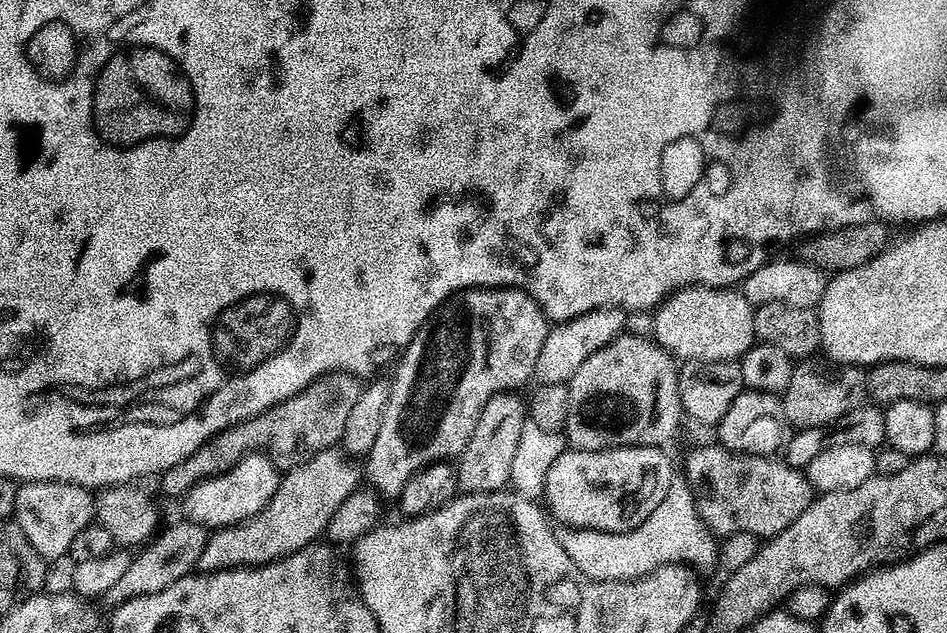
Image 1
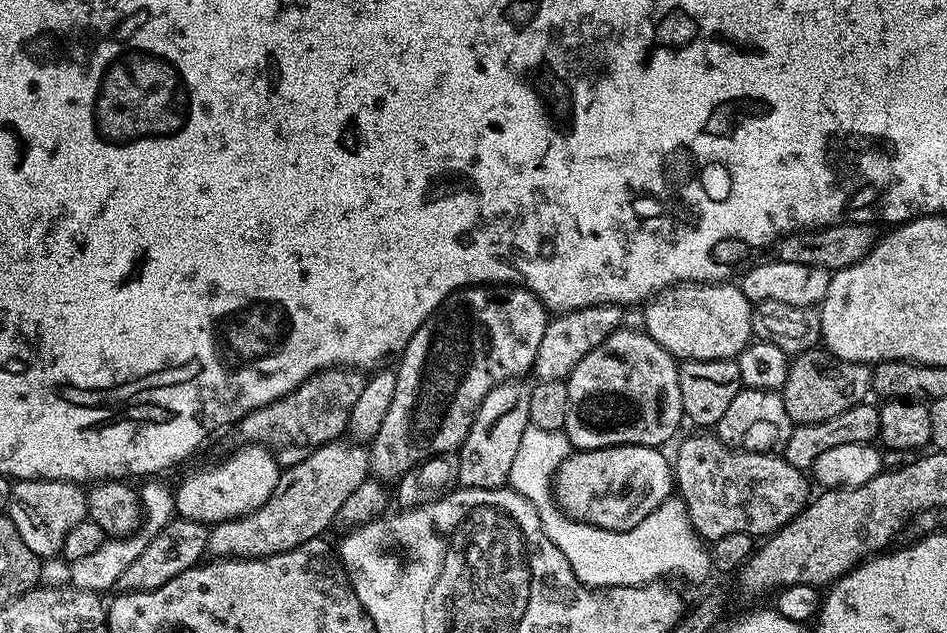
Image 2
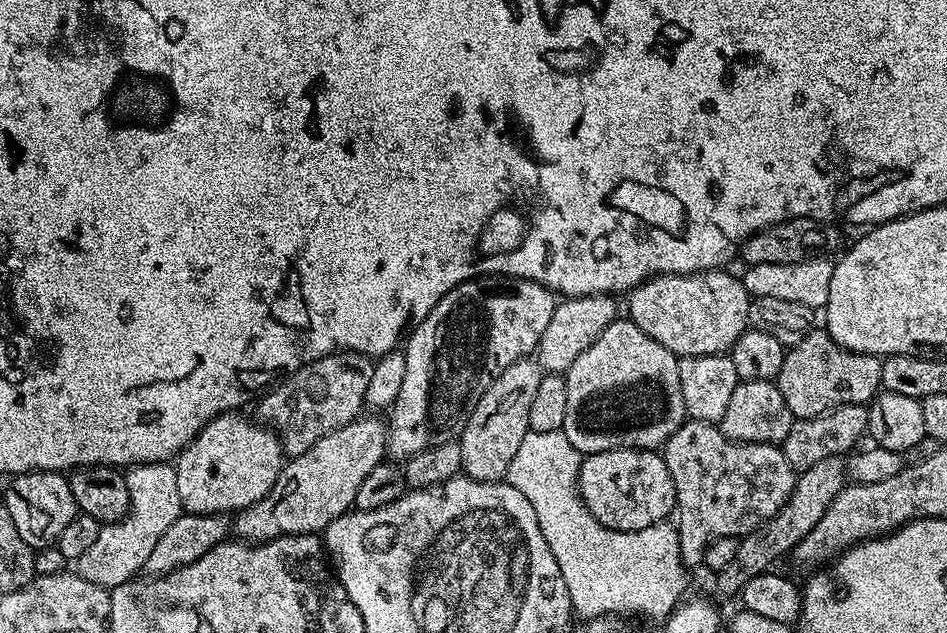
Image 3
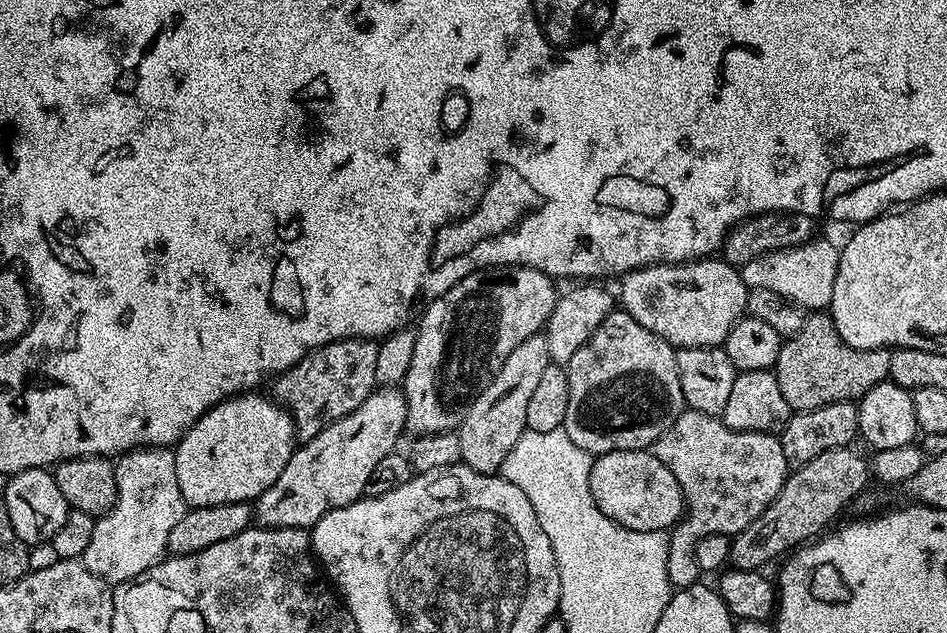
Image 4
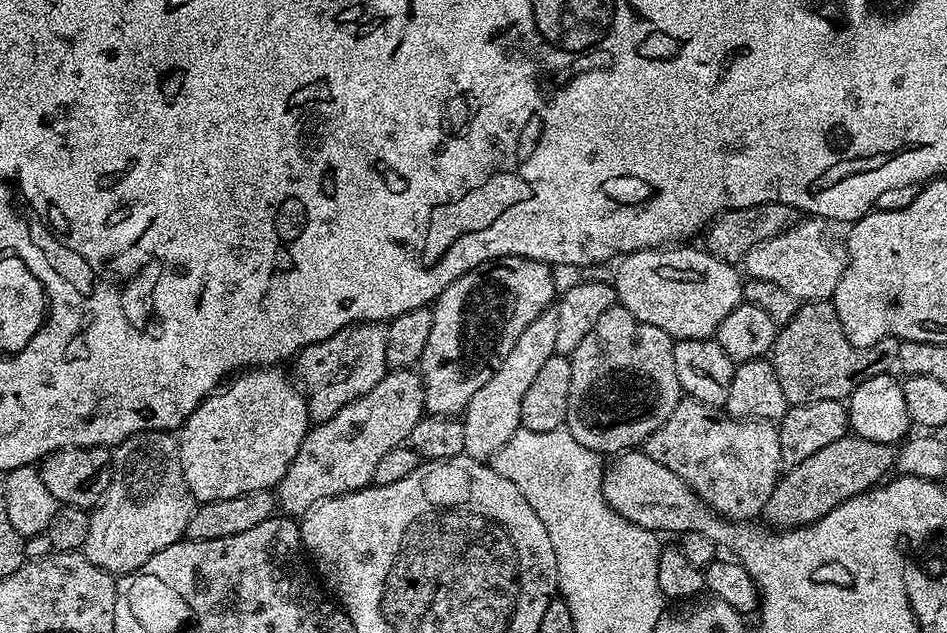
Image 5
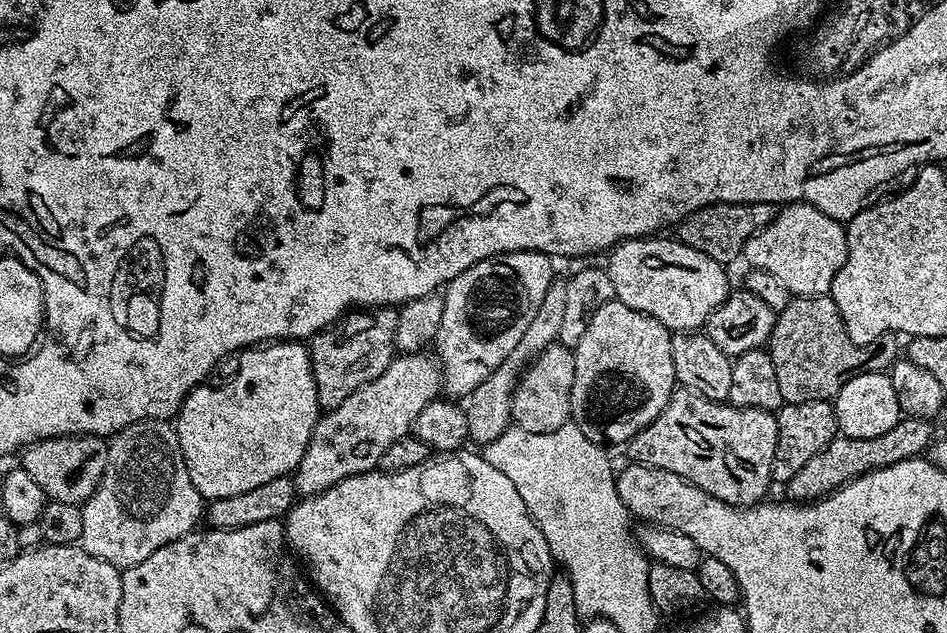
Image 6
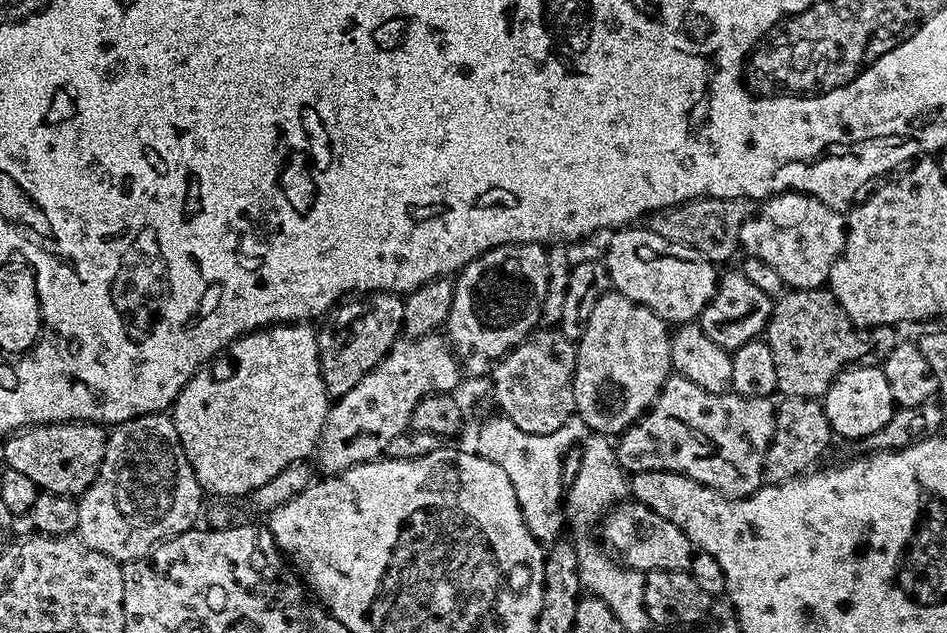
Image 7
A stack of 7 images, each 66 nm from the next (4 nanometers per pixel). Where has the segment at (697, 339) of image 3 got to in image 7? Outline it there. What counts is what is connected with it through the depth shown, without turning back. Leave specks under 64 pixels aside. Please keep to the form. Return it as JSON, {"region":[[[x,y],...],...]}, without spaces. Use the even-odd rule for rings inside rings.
{"region":[[[625,226],[613,231],[608,240],[608,249],[602,255],[602,263],[608,269],[608,283],[626,298],[646,306],[662,317],[669,325],[686,324],[695,321],[710,298],[716,293],[718,268],[698,250],[690,250],[682,242],[670,242],[662,234],[654,234],[647,226]]]}

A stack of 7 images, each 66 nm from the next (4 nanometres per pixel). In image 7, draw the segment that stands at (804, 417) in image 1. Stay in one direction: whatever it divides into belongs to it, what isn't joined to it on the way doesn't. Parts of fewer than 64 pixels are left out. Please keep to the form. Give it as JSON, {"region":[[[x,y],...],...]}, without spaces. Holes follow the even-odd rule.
{"region":[[[827,287],[785,291],[773,303],[766,329],[766,339],[774,353],[774,371],[778,373],[779,395],[823,398],[834,378],[845,368],[857,361],[864,366],[876,366],[887,358],[898,343],[896,332],[891,324],[867,330],[857,328]]]}

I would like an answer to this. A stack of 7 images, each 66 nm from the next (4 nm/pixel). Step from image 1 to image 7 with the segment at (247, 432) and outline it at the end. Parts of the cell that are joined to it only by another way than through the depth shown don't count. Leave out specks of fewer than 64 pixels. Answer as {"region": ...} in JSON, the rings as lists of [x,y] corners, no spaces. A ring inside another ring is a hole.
{"region":[[[395,292],[360,294],[337,304],[324,322],[324,325],[319,325],[316,337],[320,351],[322,382],[326,382],[329,397],[339,398],[345,396],[348,391],[354,390],[354,386],[358,386],[358,382],[362,382],[362,378],[366,378],[366,374],[370,374],[370,370],[374,370],[374,366],[378,366],[384,355],[398,343],[398,337],[404,326],[404,296]]]}

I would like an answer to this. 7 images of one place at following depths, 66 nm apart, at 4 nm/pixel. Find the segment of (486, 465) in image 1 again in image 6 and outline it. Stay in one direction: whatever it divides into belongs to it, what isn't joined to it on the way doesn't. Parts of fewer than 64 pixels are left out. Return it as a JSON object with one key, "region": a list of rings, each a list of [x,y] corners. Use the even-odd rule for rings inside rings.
{"region":[[[553,277],[550,289],[546,290],[546,295],[538,306],[538,310],[535,311],[534,318],[530,320],[530,325],[526,326],[521,341],[514,346],[514,350],[510,350],[510,354],[506,356],[501,366],[498,366],[498,369],[494,370],[490,377],[476,387],[468,397],[465,407],[467,428],[469,439],[474,444],[475,442],[478,446],[489,444],[494,438],[500,437],[511,425],[513,390],[516,389],[520,374],[535,359],[535,353],[541,352],[546,346],[559,339],[566,307],[567,285],[568,281],[565,277]]]}

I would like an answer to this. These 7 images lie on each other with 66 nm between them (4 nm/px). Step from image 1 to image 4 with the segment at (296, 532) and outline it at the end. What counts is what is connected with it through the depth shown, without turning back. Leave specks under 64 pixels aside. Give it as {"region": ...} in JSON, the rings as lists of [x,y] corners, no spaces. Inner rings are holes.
{"region":[[[384,386],[374,390],[350,414],[338,418],[333,424],[327,424],[314,438],[303,441],[293,452],[290,462],[286,462],[286,470],[278,474],[278,482],[270,486],[254,501],[254,520],[265,528],[303,528],[310,530],[321,520],[331,508],[341,508],[361,499],[366,493],[366,482],[370,482],[370,474],[374,474],[374,466],[386,458],[386,454],[397,451],[400,435],[405,435],[406,398],[403,391],[396,386]]]}

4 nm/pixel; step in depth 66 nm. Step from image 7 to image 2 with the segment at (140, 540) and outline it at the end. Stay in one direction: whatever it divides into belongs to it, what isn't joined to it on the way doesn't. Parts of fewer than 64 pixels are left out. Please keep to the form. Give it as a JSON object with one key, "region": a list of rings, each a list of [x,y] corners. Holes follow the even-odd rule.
{"region":[[[152,478],[139,485],[140,507],[142,509],[142,519],[140,527],[130,536],[118,536],[106,538],[98,550],[93,550],[87,558],[78,558],[71,561],[72,582],[71,587],[90,590],[101,594],[107,593],[107,588],[115,589],[120,583],[122,573],[124,573],[146,546],[150,546],[150,538],[158,534],[158,530],[166,527],[174,519],[176,510],[176,497],[171,487],[167,488],[164,484],[159,484],[159,479]]]}

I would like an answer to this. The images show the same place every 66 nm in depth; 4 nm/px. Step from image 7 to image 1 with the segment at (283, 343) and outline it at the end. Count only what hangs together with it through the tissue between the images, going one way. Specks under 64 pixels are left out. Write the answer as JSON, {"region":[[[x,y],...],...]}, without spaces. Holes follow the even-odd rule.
{"region":[[[244,456],[234,467],[226,470],[226,474],[198,482],[183,496],[183,519],[209,530],[240,524],[261,512],[270,498],[274,498],[274,490],[278,490],[280,477],[281,473],[266,456]]]}

